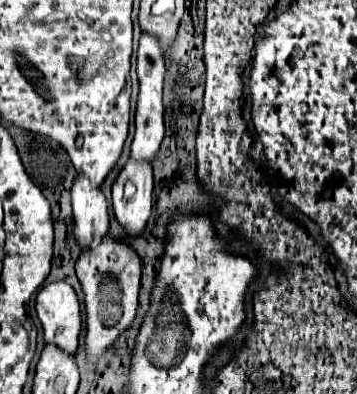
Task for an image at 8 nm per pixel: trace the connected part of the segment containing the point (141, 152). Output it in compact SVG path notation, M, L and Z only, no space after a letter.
M141 35L139 41L139 57L137 57L137 75L139 75L139 97L137 97L137 111L135 111L135 139L131 143L131 157L139 161L153 161L163 135L163 103L161 103L161 91L163 91L163 77L165 77L165 63L163 63L163 53L155 37L151 35Z

